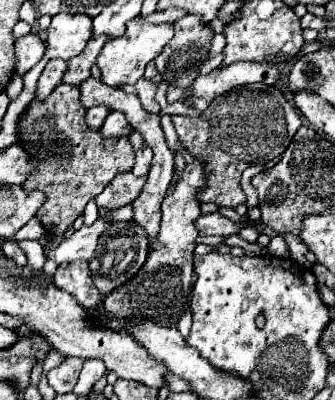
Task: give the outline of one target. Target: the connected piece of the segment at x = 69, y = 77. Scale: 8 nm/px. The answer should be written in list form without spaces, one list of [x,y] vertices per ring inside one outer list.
[[[99,36],[99,38],[91,38],[91,42],[83,48],[81,54],[77,54],[75,58],[67,60],[67,70],[63,74],[63,82],[67,84],[81,84],[81,80],[85,80],[89,76],[89,68],[95,64],[95,58],[99,54],[99,50],[103,48],[103,44],[107,42],[107,36]]]

